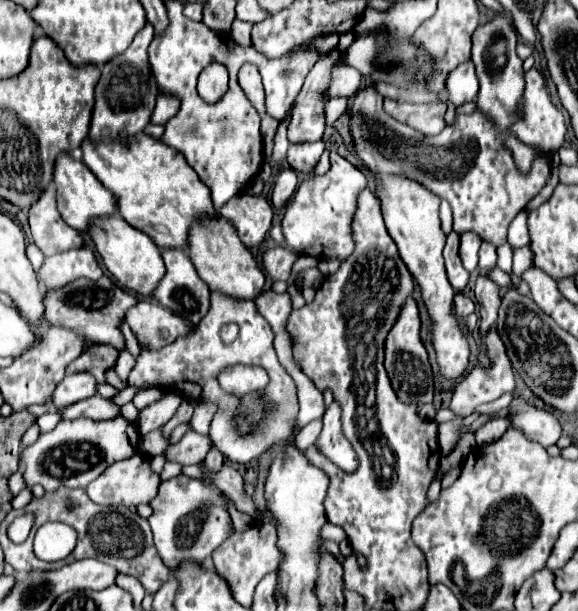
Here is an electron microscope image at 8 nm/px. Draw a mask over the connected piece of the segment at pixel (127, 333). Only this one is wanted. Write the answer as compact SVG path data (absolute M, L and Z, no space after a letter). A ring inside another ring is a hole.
M122 323L120 330L126 340L127 350L136 358L140 353L140 347L127 323Z

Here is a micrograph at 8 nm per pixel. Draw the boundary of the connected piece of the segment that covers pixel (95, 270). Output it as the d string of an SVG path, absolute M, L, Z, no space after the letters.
M76 248L50 256L38 270L38 278L46 288L64 286L80 276L86 276L90 280L98 280L102 276L102 268L96 260L94 250L90 248Z

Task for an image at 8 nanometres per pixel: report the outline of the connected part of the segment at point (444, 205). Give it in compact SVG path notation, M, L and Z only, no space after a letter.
M441 200L439 214L442 222L442 230L448 235L452 231L452 211L446 200Z

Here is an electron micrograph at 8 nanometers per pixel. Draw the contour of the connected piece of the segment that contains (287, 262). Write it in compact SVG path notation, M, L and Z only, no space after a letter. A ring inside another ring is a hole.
M276 246L276 248L268 248L264 252L262 266L264 266L264 270L268 266L266 274L268 274L270 280L288 280L290 270L292 270L292 264L296 262L296 258L298 258L298 254L286 250L286 248L278 248Z

